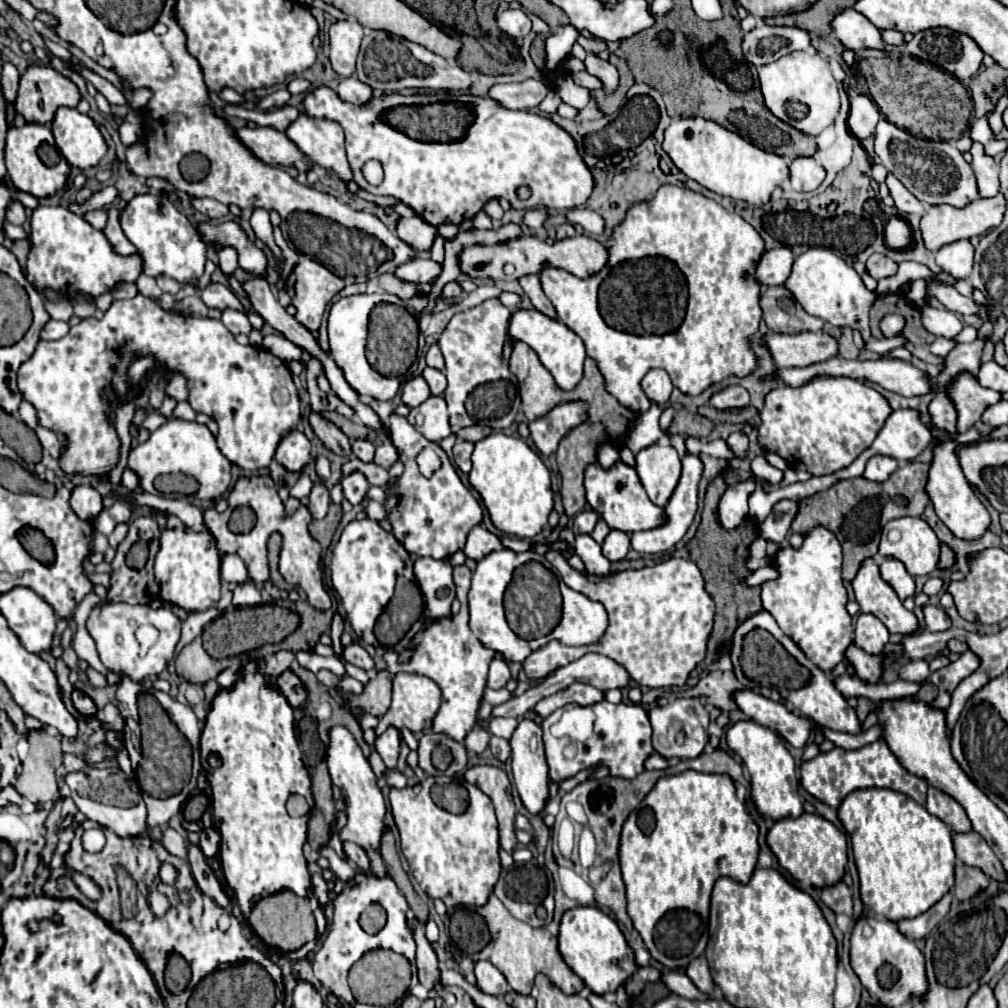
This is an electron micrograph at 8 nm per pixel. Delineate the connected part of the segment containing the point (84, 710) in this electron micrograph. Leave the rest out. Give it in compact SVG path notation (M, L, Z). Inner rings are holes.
M78 689L72 691L72 703L74 703L76 711L82 713L82 715L88 715L88 717L90 717L90 715L96 713L96 705L92 703L92 699L90 699L86 693L78 691Z

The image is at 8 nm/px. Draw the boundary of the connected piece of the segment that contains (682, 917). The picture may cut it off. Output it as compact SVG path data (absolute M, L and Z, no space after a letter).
M684 771L678 775L668 775L662 777L654 789L644 797L644 801L638 805L638 809L628 817L622 829L622 839L620 839L620 865L622 865L622 877L626 883L626 895L628 895L628 915L634 921L634 929L640 933L644 939L646 949L650 951L652 959L664 965L670 971L682 971L686 965L700 957L706 949L708 943L708 905L710 905L710 893L714 887L714 881L718 877L732 877L738 883L748 883L752 879L752 873L756 869L758 861L758 825L746 811L746 805L736 797L736 787L734 781L728 775L710 775L710 773L696 773L696 771Z

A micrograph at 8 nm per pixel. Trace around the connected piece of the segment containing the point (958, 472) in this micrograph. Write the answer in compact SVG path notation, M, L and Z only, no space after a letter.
M978 421L966 435L954 435L954 437L938 437L934 441L934 449L932 449L932 463L930 463L930 471L928 471L928 483L926 483L926 493L930 497L930 503L934 505L936 515L940 517L940 521L954 533L954 537L960 539L978 539L990 525L990 515L986 511L986 507L980 503L980 499L976 497L976 493L972 491L972 487L968 485L960 465L958 465L958 457L954 453L956 445L964 443L964 441L976 441L976 439L986 437L995 428Z

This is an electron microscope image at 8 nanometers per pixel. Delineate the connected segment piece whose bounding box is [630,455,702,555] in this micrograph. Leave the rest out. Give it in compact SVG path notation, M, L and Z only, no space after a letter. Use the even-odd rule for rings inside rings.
M686 455L682 459L682 475L680 475L680 481L666 505L666 521L656 527L656 529L650 529L650 531L640 531L640 533L632 533L630 541L632 541L632 549L638 551L638 553L662 553L662 551L668 551L670 547L674 547L688 531L694 515L696 515L696 509L698 509L698 481L700 481L700 473L702 473L702 461L698 459L698 455Z

